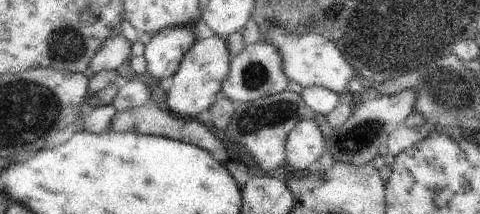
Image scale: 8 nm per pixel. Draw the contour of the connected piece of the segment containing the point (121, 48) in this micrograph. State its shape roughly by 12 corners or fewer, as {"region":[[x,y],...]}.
{"region":[[121,32],[107,39],[84,74],[116,71],[132,45]]}

